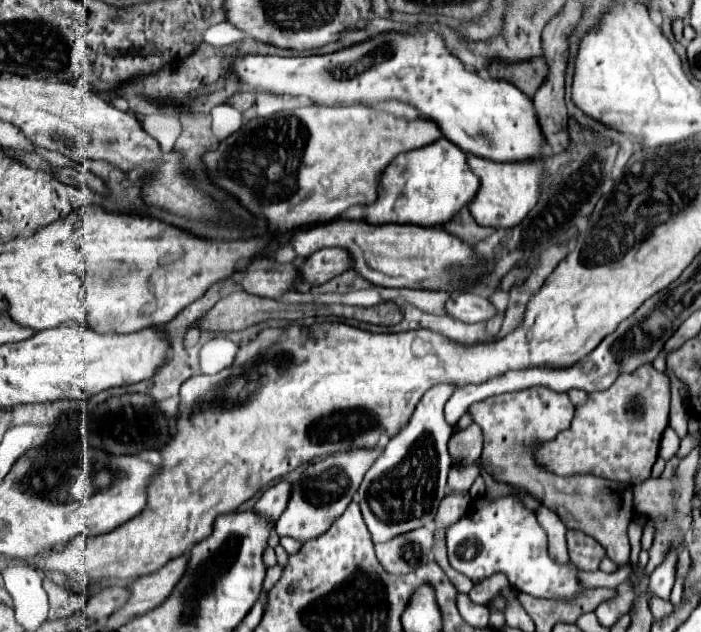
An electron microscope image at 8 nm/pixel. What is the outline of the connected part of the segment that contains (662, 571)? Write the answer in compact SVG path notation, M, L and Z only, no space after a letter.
M671 550L663 564L659 564L653 572L651 572L651 592L657 594L663 600L669 600L673 582L675 582L675 562L677 562L677 550Z

